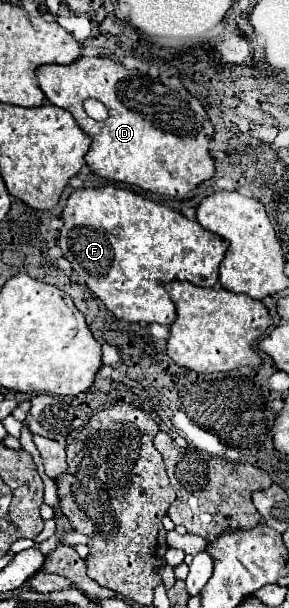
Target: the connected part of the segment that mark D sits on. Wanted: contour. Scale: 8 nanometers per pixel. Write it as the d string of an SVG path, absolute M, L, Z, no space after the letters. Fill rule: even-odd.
M78 57L70 65L40 65L40 69L36 71L36 79L46 99L52 105L70 111L76 123L92 139L84 159L86 165L96 175L112 181L138 185L144 191L162 193L170 197L178 197L178 195L182 197L188 191L192 191L198 183L214 175L214 161L208 153L208 143L212 139L214 129L200 101L184 89L178 77L152 79L148 75L140 75L138 71L128 71L122 63L116 63L108 57ZM88 97L96 97L100 103L108 107L106 121L94 121L84 113L82 101Z

